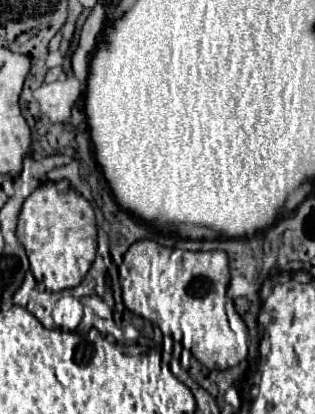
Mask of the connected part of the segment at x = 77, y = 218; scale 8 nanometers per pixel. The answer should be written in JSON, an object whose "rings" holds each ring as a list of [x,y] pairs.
{"rings":[[[67,180],[42,183],[23,203],[17,237],[27,251],[35,279],[43,283],[47,291],[77,287],[97,253],[97,225],[93,207]]]}

